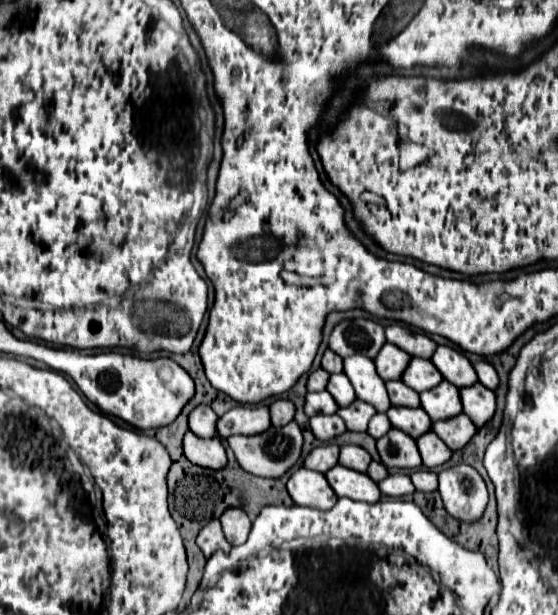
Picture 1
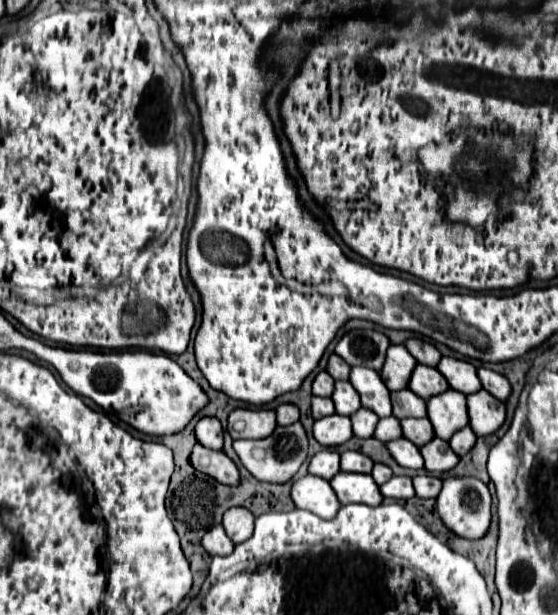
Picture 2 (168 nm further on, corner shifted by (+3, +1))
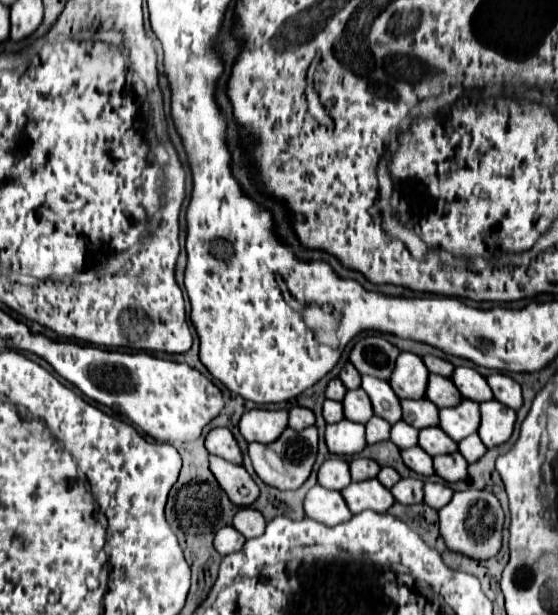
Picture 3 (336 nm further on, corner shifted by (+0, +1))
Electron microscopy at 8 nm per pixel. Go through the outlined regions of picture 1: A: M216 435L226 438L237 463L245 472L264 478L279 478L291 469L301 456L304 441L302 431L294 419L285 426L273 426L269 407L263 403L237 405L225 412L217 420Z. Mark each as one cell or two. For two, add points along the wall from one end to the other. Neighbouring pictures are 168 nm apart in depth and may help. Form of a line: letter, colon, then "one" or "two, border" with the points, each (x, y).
A: two, border (272, 425), (259, 433), (237, 433), (226, 438)

